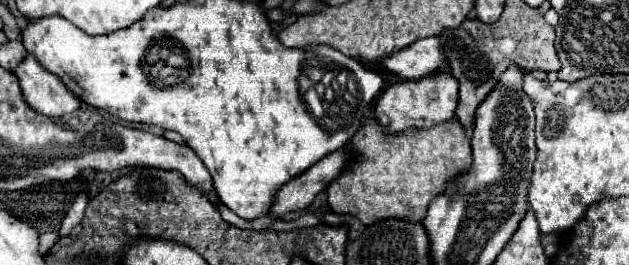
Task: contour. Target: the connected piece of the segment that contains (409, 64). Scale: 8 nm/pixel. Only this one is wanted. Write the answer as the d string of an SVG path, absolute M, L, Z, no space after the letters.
M439 38L417 40L407 48L397 50L393 56L383 58L381 64L403 80L417 80L431 76L439 70L447 70L447 62Z

